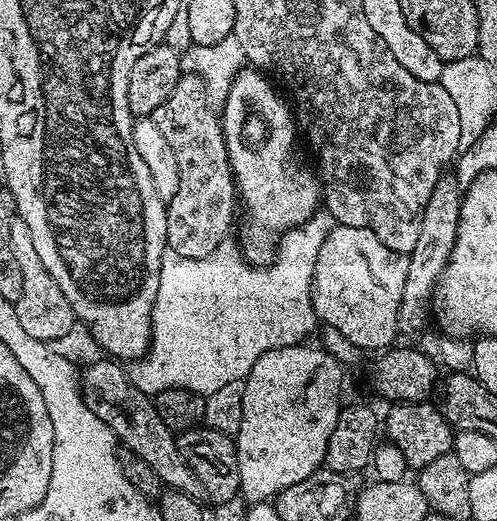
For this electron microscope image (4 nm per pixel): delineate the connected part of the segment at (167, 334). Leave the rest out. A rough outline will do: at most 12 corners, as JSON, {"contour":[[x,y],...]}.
{"contour":[[331,214],[250,265],[233,239],[166,248],[150,395],[244,382],[319,325],[315,259]]}

